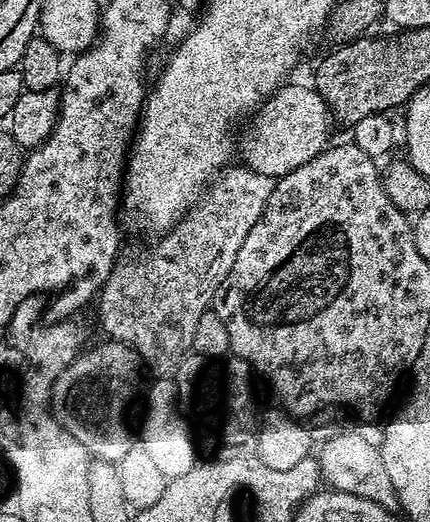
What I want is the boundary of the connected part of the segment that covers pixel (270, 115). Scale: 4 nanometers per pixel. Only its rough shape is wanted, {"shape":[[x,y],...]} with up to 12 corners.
{"shape":[[312,85],[281,86],[239,138],[240,161],[274,180],[331,142]]}

